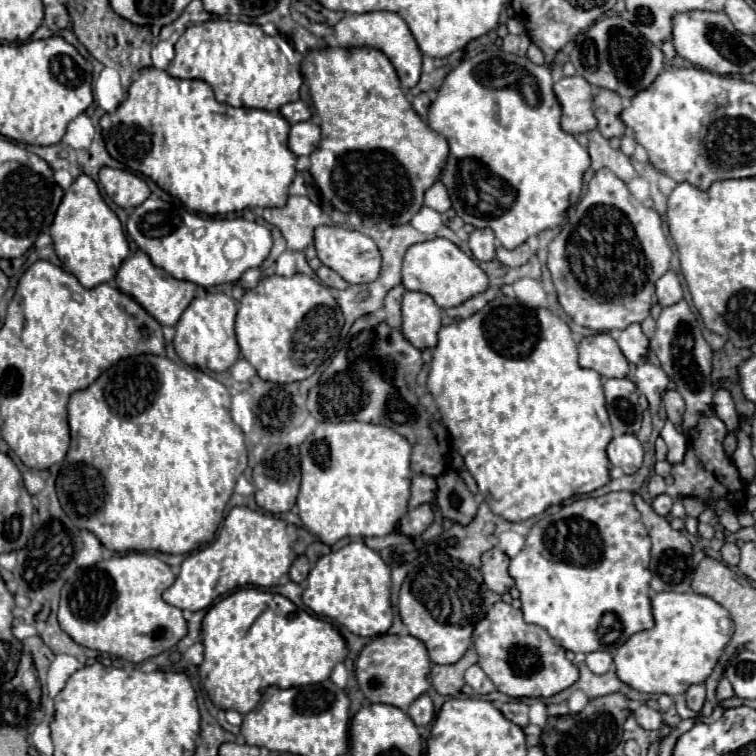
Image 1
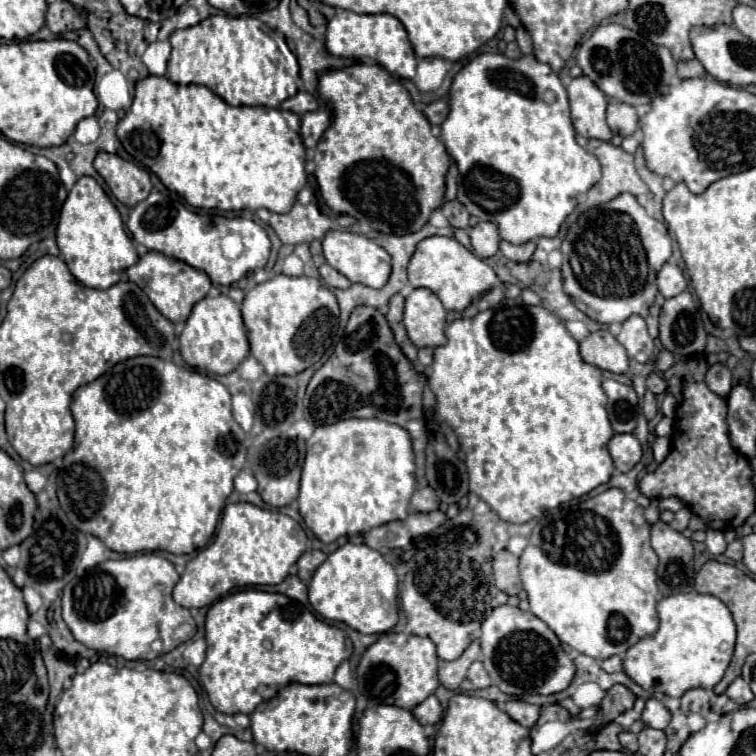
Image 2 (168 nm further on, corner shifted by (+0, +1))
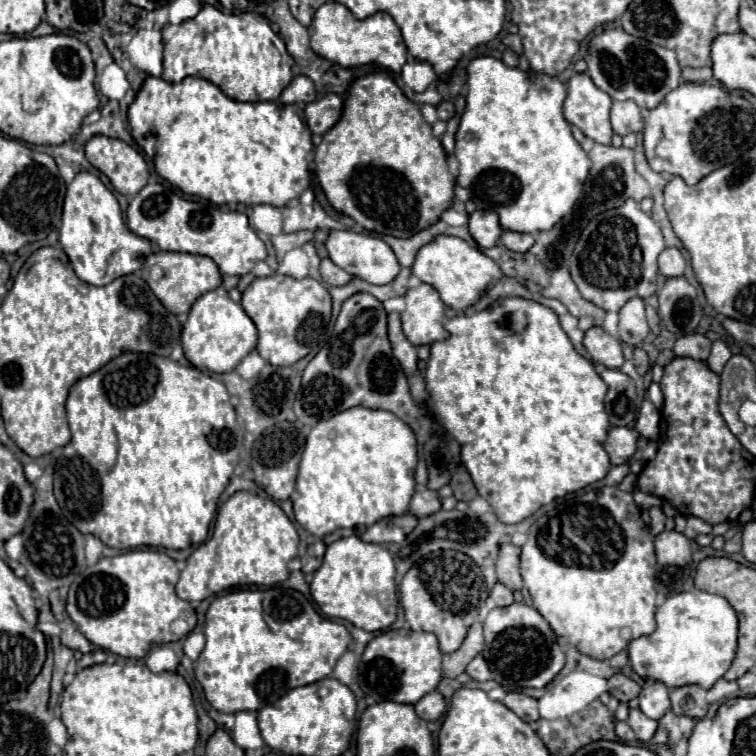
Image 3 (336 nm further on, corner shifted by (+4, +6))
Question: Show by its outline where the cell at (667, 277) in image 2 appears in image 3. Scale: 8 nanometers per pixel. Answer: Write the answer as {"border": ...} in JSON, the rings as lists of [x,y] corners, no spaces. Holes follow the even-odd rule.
{"border":[[[666,248],[658,256],[658,268],[660,268],[660,274],[664,274],[666,278],[682,276],[686,270],[686,260],[678,248]]]}

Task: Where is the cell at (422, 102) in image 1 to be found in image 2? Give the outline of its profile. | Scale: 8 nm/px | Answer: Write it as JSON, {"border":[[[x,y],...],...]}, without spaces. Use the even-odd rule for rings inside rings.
{"border":[[[444,99],[432,101],[432,103],[428,103],[428,105],[424,107],[424,115],[428,117],[428,121],[430,121],[432,125],[440,125],[440,123],[446,119],[446,115],[448,115],[448,103],[446,103]]]}

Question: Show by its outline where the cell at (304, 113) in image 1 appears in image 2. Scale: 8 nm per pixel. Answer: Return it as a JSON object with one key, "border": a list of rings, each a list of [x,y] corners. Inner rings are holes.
{"border":[[[298,93],[290,99],[286,99],[280,109],[288,109],[292,113],[298,113],[298,115],[304,115],[308,111],[316,111],[318,109],[318,101],[310,95],[310,93]]]}

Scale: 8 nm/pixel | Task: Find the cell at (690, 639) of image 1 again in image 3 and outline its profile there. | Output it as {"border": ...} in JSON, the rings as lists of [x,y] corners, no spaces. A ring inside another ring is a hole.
{"border":[[[704,590],[670,596],[656,610],[656,630],[628,646],[630,664],[642,678],[664,682],[668,688],[700,684],[712,688],[730,668],[738,646],[738,616],[726,598]]]}

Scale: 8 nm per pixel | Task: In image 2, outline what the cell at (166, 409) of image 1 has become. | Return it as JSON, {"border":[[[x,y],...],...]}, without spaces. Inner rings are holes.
{"border":[[[132,357],[118,365],[114,365],[108,373],[100,375],[96,381],[82,385],[72,395],[70,410],[76,421],[76,435],[74,435],[74,447],[64,457],[64,465],[58,473],[58,501],[72,525],[80,529],[82,533],[90,533],[98,537],[108,549],[116,553],[142,553],[142,551],[168,551],[174,555],[182,553],[196,553],[202,549],[214,535],[214,529],[218,525],[218,519],[222,515],[222,509],[226,505],[228,495],[234,489],[234,477],[242,471],[246,461],[246,433],[232,417],[230,407],[230,393],[228,389],[198,371],[180,367],[172,361],[160,359],[160,357]]]}

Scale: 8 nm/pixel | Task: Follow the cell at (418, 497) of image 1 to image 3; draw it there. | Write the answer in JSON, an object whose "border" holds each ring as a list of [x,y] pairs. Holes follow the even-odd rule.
{"border":[[[418,488],[410,500],[410,512],[418,518],[430,516],[432,512],[438,512],[442,508],[442,500],[438,492],[432,492],[428,488]]]}

